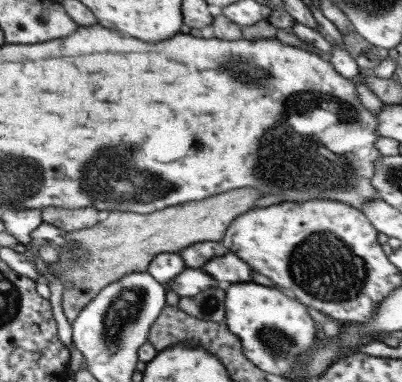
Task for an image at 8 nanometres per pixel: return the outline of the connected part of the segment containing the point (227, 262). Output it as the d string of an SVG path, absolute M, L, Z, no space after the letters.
M231 253L221 255L221 257L213 256L200 267L200 270L205 271L217 281L227 281L227 283L251 281L251 275L249 275L251 269L247 265L243 265L243 261L235 259L235 255L231 255Z

